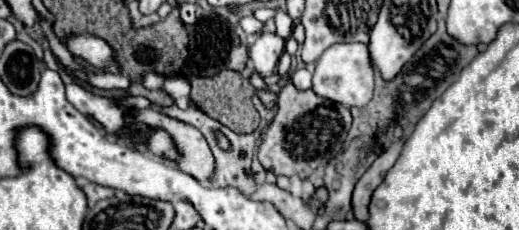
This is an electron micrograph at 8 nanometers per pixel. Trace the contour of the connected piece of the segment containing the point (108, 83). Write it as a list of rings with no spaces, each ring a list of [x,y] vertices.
[[[110,72],[92,74],[88,82],[90,82],[92,86],[96,86],[96,88],[104,88],[104,90],[112,90],[112,88],[122,88],[122,90],[128,90],[128,88],[132,86],[130,78],[126,78],[124,74],[122,74],[122,76],[116,76],[116,74],[110,74]]]

